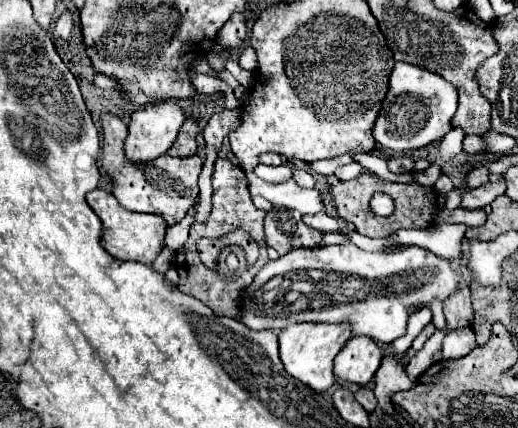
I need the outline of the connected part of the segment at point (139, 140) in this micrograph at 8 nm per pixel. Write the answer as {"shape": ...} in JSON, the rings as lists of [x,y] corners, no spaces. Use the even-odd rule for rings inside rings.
{"shape":[[[161,102],[161,104],[145,106],[145,108],[137,110],[131,116],[129,134],[127,134],[125,146],[123,146],[127,160],[131,160],[133,164],[139,164],[139,162],[147,162],[147,160],[155,160],[159,156],[165,156],[167,150],[171,148],[171,144],[175,142],[177,132],[183,122],[185,122],[185,114],[175,102]]]}

